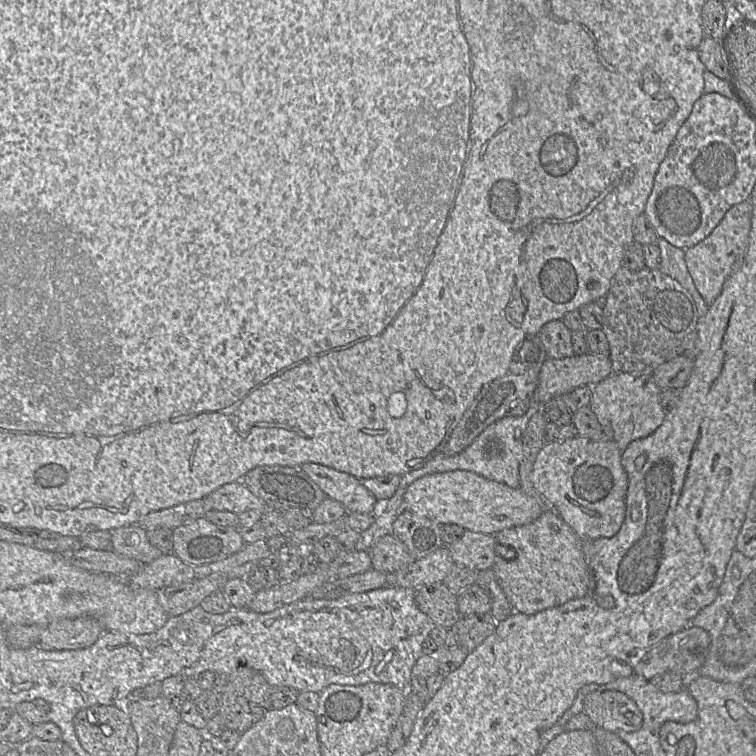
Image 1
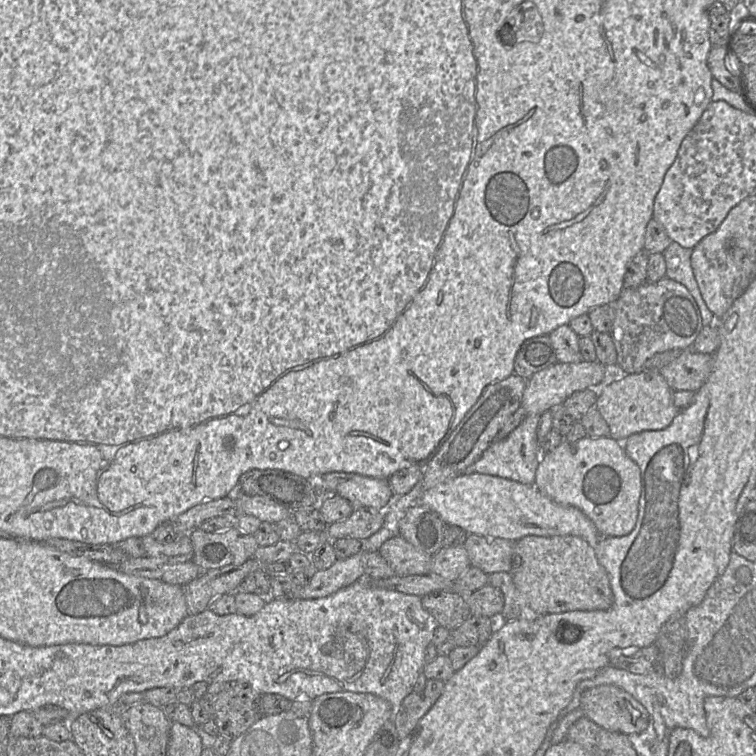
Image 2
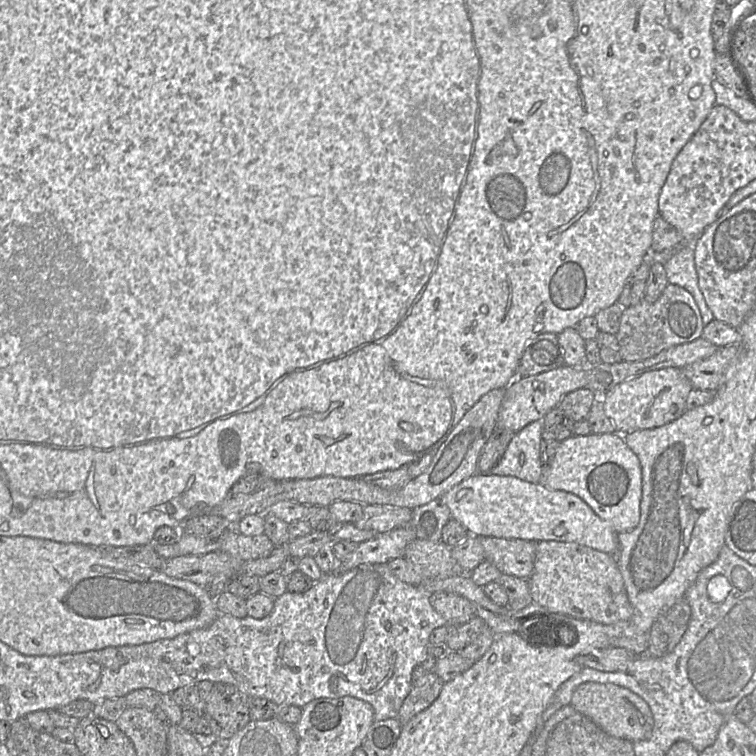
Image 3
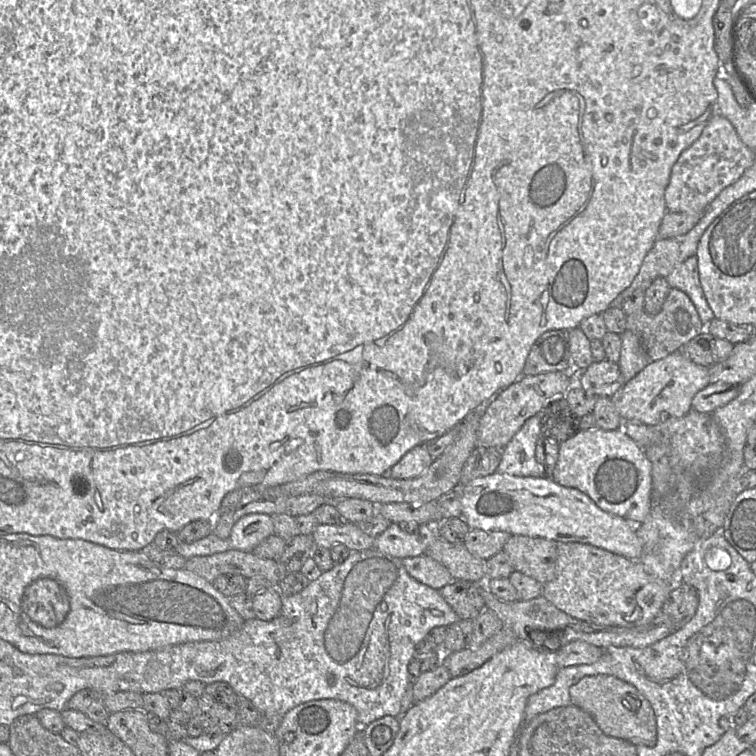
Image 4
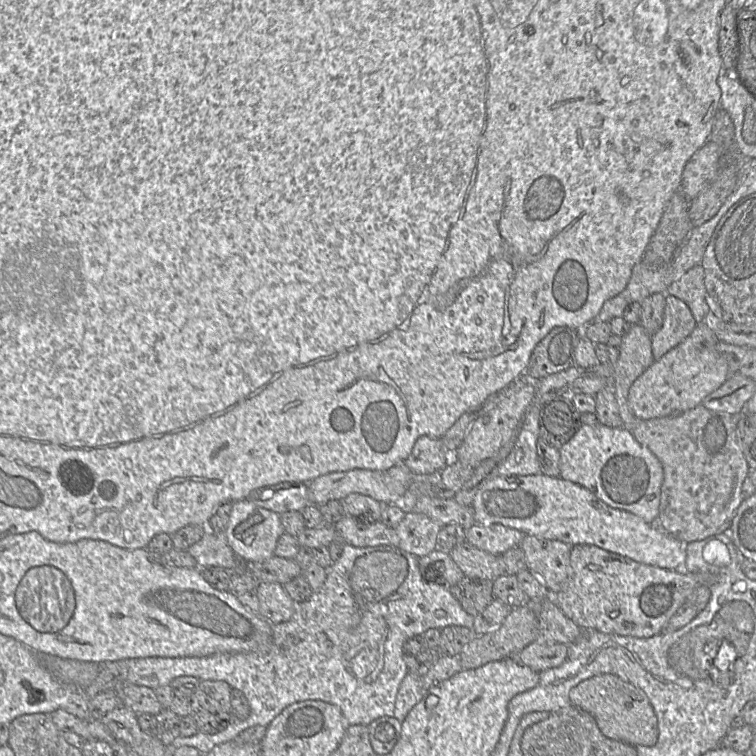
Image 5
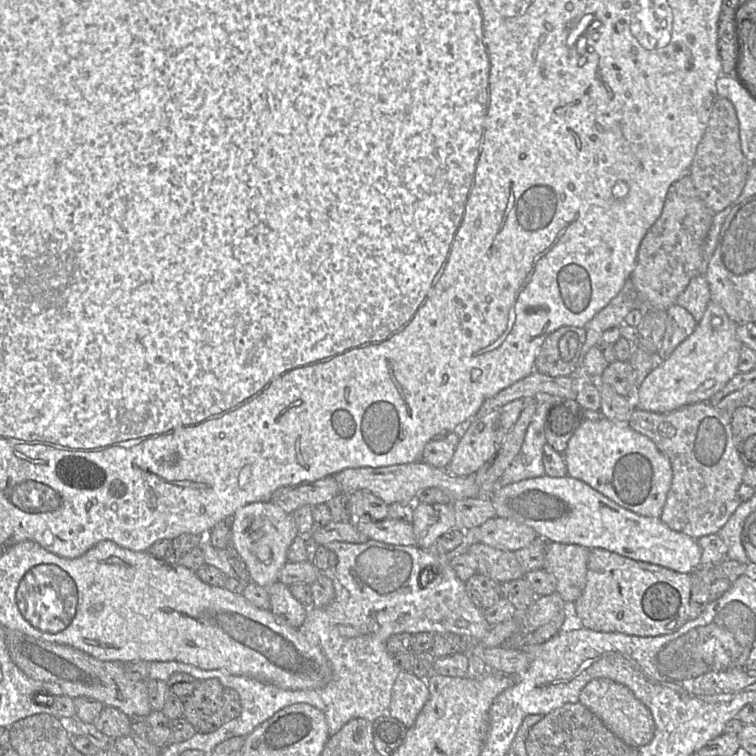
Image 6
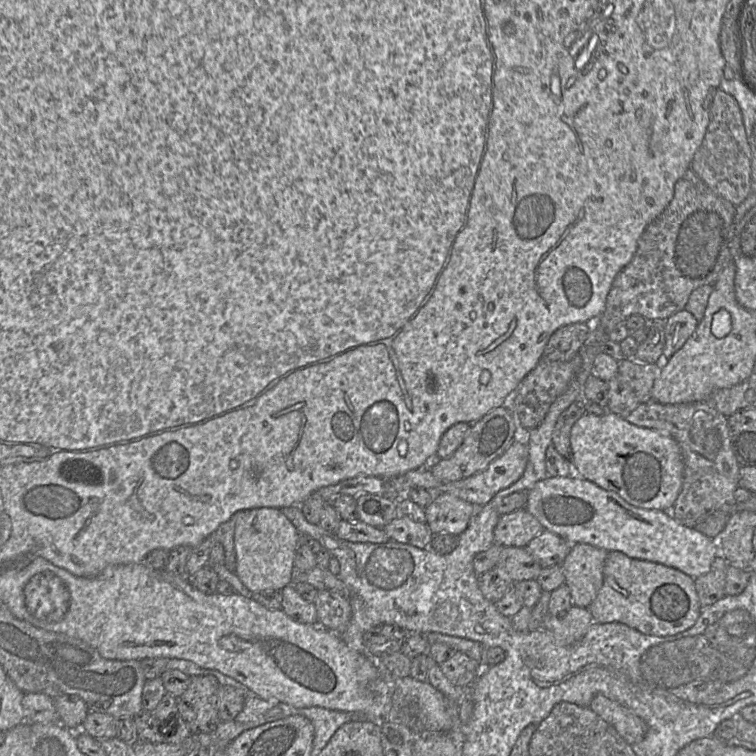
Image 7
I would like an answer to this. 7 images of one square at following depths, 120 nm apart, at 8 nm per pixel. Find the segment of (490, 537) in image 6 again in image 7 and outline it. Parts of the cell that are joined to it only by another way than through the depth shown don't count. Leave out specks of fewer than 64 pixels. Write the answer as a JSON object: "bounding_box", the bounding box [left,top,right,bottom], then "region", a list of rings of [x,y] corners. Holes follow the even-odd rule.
{"bounding_box":[494,508,543,547],"region":[[[522,508],[500,516],[494,529],[494,543],[503,547],[526,547],[543,529],[540,522]]]}

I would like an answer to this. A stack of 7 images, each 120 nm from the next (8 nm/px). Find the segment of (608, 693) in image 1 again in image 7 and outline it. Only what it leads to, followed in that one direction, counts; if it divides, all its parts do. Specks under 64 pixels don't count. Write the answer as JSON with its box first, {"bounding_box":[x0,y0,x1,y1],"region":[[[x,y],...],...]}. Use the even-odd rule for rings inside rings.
{"bounding_box":[589,694,648,744],"region":[[[597,694],[589,708],[611,725],[628,744],[637,744],[645,738],[648,731],[646,722],[618,702]]]}

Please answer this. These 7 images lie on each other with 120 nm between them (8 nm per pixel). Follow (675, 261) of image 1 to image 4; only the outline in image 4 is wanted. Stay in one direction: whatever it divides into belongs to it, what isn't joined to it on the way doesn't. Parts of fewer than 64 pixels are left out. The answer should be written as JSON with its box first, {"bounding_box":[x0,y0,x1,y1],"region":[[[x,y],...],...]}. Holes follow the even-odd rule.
{"bounding_box":[666,256,715,329],"region":[[[696,256],[689,257],[678,265],[666,278],[670,288],[684,292],[694,304],[704,329],[715,318],[700,284]]]}

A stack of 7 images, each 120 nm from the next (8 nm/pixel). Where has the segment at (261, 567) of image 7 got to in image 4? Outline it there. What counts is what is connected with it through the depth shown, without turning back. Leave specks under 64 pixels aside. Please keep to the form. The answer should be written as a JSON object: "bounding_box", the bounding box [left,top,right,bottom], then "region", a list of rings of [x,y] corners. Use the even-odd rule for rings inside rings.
{"bounding_box":[229,513,274,552],"region":[[[251,513],[241,517],[233,525],[229,540],[234,549],[252,552],[272,534],[274,534],[272,517],[265,513]]]}

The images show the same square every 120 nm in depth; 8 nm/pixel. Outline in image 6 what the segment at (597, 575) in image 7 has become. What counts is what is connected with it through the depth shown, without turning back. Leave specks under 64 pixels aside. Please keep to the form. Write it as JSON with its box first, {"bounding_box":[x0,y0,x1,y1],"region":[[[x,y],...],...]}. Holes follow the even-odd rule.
{"bounding_box":[544,542,589,606],"region":[[[546,542],[544,569],[555,577],[556,592],[570,606],[585,587],[589,552],[577,544]]]}

